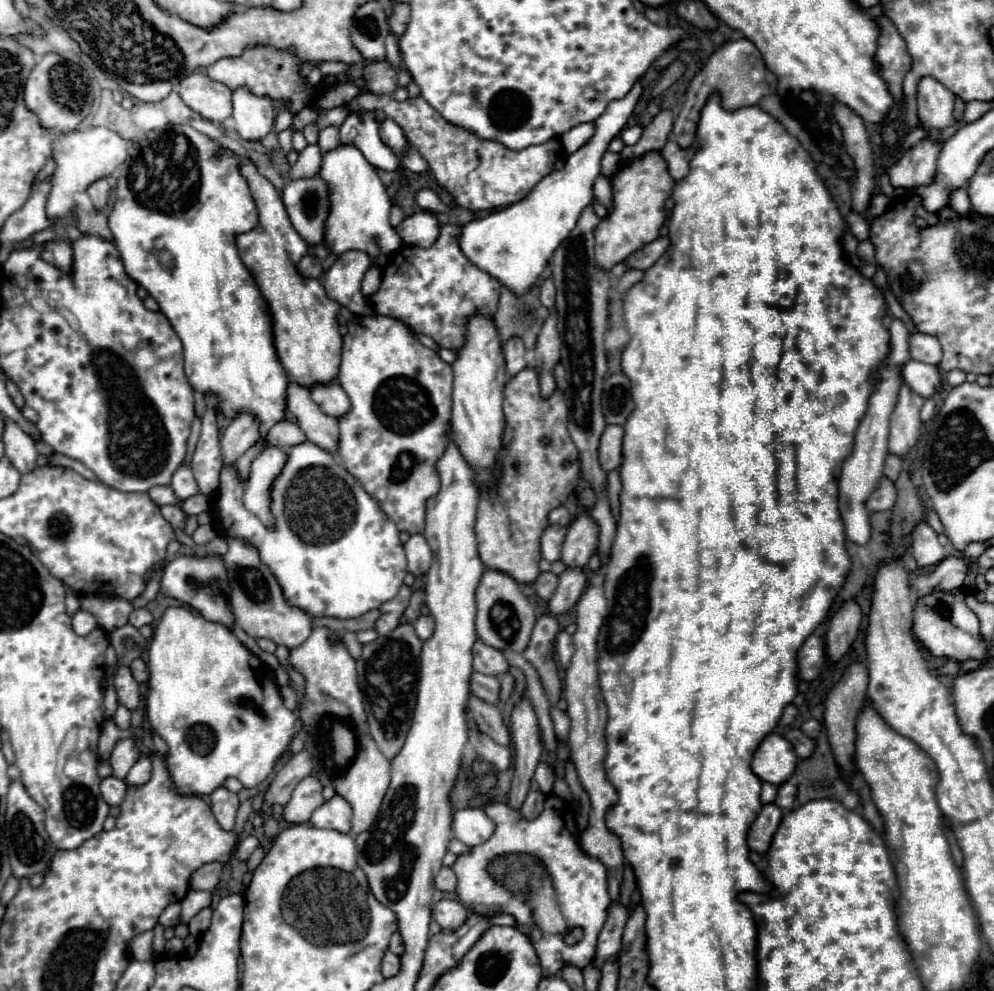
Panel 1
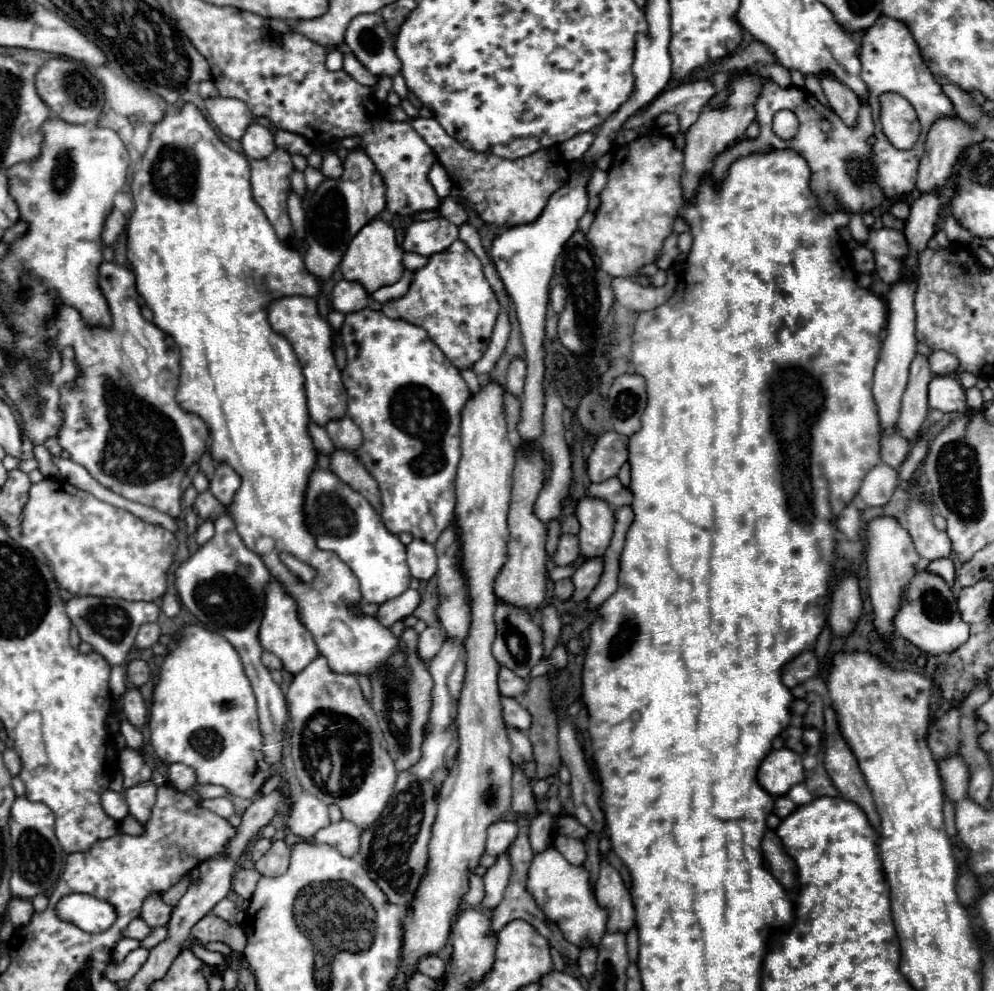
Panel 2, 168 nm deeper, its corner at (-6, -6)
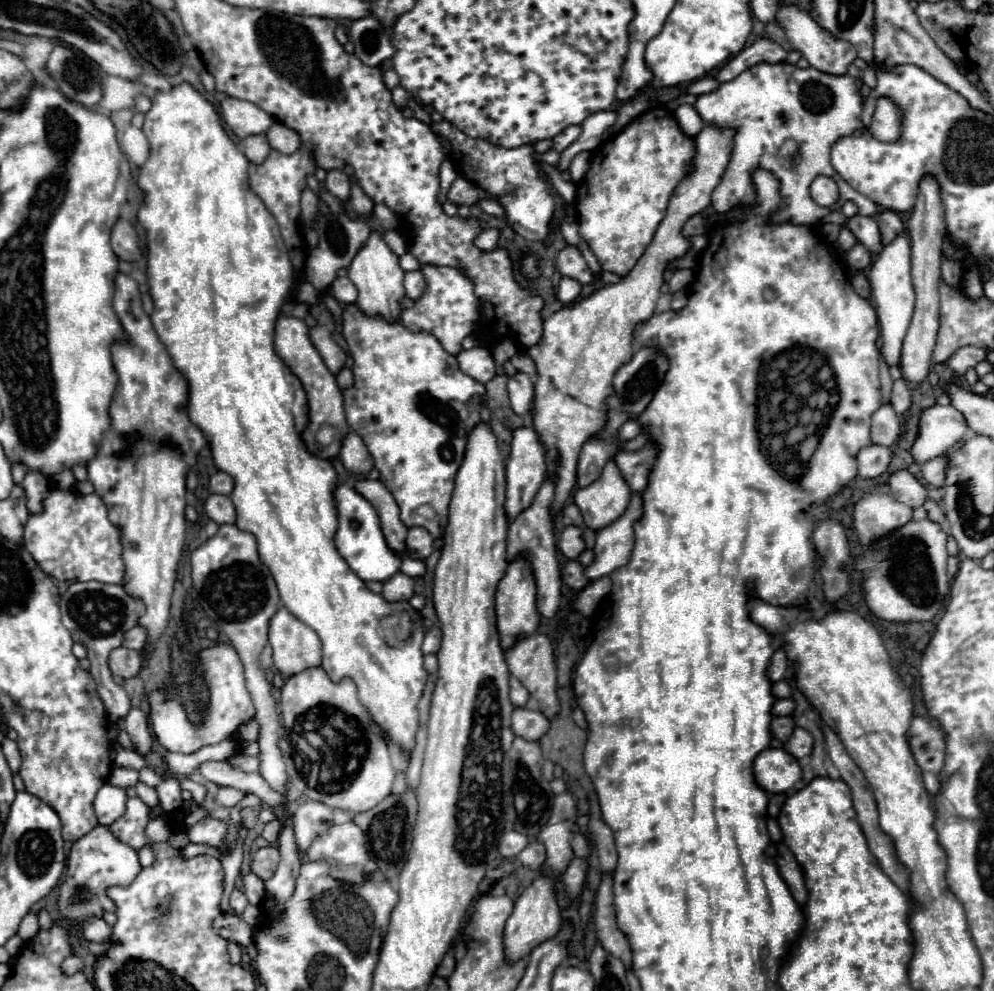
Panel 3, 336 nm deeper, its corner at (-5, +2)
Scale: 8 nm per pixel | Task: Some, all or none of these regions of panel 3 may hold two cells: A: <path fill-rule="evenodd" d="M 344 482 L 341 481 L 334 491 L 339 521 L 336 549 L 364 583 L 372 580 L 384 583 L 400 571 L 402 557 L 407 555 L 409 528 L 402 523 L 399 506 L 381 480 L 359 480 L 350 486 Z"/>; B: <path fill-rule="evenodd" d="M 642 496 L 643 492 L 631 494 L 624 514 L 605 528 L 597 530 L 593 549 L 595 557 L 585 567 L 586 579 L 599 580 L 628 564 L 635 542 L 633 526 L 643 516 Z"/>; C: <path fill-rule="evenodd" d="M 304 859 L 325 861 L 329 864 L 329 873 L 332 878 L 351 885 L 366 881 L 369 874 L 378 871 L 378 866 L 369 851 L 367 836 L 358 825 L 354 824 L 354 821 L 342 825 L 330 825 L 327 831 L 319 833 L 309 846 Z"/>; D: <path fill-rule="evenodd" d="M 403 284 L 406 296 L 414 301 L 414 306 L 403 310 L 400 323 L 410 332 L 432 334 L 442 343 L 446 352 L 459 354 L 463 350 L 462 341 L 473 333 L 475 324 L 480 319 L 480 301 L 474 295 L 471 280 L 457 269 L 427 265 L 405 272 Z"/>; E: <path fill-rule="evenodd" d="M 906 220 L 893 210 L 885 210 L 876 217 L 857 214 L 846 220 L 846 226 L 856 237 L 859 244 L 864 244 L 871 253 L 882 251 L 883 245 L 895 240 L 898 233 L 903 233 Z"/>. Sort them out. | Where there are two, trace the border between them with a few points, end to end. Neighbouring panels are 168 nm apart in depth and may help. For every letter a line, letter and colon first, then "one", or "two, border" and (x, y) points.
A: two, border (353, 485), (372, 505), (377, 514), (385, 541), (401, 557)
B: one
C: one
D: two, border (420, 268), (426, 286), (421, 296), (414, 301)
E: two, border (876, 217), (876, 223), (883, 244)

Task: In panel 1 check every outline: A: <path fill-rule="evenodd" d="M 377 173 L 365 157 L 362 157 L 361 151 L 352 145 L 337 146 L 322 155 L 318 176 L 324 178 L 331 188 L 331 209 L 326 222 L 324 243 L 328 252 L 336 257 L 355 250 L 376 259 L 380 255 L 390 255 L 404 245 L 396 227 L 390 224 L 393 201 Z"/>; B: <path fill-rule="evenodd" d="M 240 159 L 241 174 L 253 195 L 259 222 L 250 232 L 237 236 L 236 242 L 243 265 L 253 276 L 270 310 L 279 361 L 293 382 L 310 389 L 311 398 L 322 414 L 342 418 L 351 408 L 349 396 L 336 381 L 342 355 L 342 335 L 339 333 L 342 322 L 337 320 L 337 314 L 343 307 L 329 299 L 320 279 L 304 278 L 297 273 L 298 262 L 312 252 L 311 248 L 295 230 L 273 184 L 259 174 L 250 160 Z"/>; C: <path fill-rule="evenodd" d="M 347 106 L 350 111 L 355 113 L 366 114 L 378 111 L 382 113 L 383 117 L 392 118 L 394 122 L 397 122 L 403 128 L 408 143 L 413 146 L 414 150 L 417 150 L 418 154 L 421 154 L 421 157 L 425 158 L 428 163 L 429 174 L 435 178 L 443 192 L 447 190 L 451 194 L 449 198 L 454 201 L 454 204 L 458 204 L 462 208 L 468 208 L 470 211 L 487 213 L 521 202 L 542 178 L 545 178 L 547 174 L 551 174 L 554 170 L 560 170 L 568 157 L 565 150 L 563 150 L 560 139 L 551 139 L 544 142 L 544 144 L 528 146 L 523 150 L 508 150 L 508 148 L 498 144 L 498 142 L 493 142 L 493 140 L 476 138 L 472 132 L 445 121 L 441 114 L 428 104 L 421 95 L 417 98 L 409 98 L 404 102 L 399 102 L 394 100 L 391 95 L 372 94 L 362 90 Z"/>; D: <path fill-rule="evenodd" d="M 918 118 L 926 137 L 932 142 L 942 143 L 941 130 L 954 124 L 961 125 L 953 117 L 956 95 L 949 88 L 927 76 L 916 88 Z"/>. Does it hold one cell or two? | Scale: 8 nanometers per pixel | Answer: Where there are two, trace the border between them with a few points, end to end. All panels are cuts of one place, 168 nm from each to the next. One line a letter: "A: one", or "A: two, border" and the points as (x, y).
A: one
B: two, border (336, 381), (327, 385), (315, 385), (309, 388)
C: one
D: one

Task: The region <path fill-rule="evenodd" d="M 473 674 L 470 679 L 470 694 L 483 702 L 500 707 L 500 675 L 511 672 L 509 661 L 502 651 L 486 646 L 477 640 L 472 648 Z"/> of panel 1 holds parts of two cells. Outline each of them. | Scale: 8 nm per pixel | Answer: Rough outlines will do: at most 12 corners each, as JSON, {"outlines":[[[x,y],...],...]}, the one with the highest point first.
{"outlines":[[[477,640],[473,671],[500,677],[511,672],[502,651]],[[474,672],[470,694],[500,707],[500,677]]]}

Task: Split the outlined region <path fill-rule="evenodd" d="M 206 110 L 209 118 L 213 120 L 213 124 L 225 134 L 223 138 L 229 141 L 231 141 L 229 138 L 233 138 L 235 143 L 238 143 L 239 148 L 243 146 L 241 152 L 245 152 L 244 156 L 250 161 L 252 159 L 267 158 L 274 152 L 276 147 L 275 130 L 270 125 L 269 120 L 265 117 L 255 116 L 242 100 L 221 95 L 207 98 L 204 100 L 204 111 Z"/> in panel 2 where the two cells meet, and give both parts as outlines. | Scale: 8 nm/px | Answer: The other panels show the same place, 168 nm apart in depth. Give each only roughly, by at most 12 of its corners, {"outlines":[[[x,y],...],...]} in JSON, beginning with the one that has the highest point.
{"outlines":[[[221,95],[204,100],[223,138],[239,143],[251,122],[271,126],[247,104]],[[249,124],[238,143],[250,161],[267,158],[276,143],[272,126]]]}

